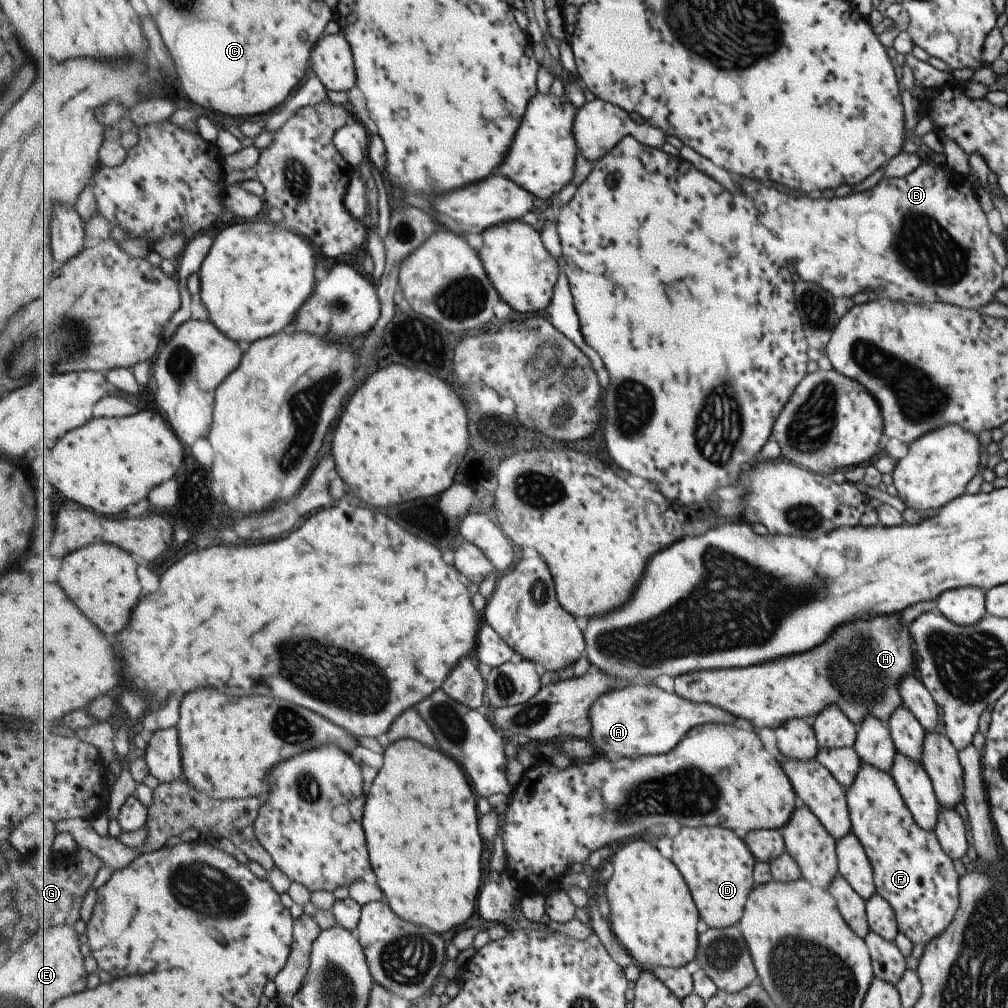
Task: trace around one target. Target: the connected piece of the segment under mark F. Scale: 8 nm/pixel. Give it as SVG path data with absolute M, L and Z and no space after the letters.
M859 763L857 772L855 773L855 778L853 782L850 782L847 790L847 799L849 814L852 819L852 830L851 832L860 840L862 846L864 847L865 854L870 862L870 867L872 868L872 881L874 884L874 892L877 893L887 904L893 909L894 917L896 918L896 925L898 932L902 932L912 944L926 944L934 936L937 936L946 926L949 921L953 918L958 905L958 875L955 873L955 868L951 863L951 859L941 850L939 846L937 837L934 835L932 830L923 830L917 823L913 820L911 813L907 810L893 779L890 777L888 772L882 771L881 769L875 768L867 763Z

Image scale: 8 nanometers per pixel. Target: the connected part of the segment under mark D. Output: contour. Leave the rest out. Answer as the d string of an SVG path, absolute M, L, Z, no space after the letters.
M715 823L709 827L682 827L674 836L673 862L680 867L681 874L684 874L685 880L692 890L693 898L696 899L700 910L700 917L713 929L737 926L744 917L749 895L756 884L754 870L757 861L756 855L745 842L743 834Z

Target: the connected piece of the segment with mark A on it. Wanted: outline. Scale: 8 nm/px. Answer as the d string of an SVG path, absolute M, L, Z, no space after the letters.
M628 684L619 690L611 689L591 705L590 739L601 755L627 758L664 755L675 749L691 729L708 724L729 723L734 719L735 715L721 707L691 702L675 692L669 694L654 684Z

